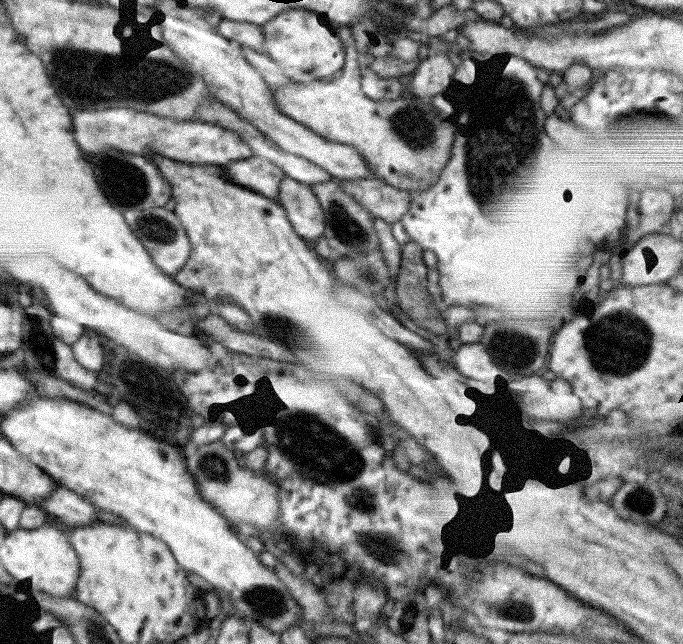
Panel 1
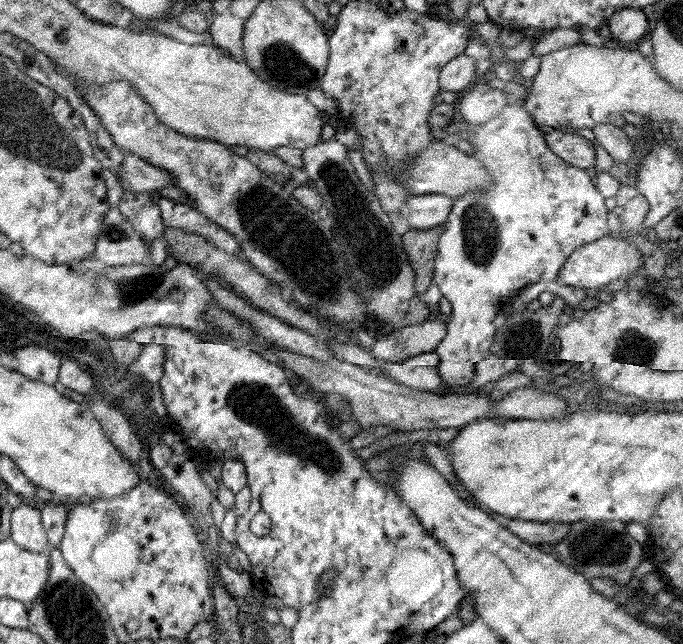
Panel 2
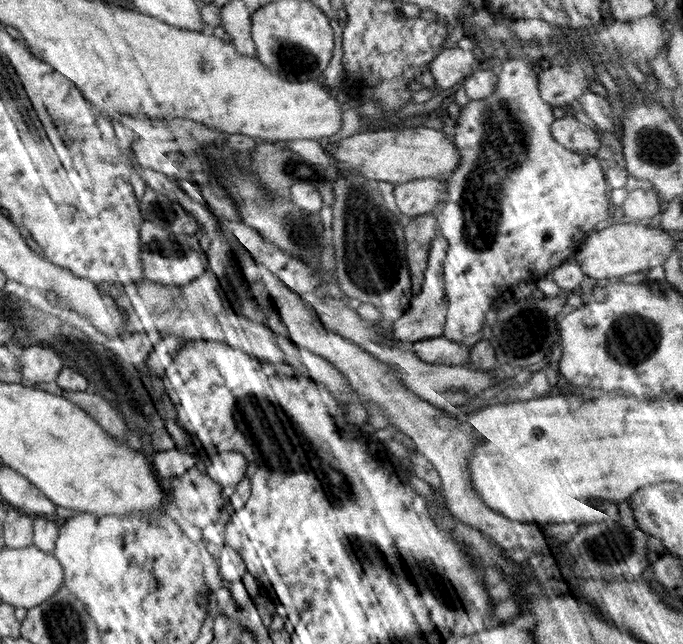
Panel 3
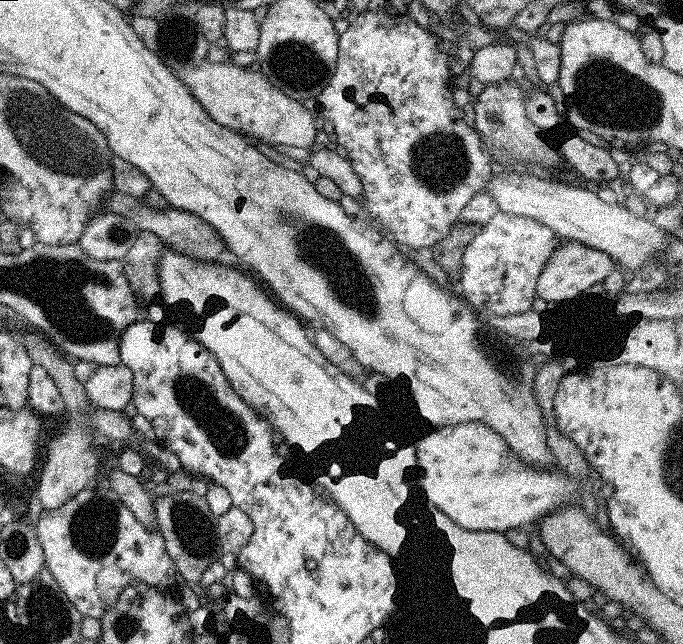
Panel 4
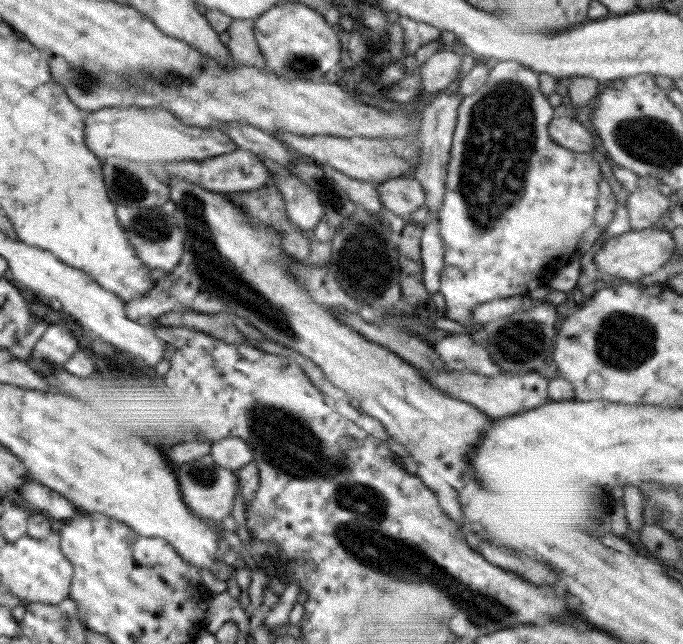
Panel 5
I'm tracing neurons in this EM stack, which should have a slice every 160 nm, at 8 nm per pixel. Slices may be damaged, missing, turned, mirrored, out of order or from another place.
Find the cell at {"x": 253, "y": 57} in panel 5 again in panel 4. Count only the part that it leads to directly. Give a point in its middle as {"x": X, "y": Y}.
{"x": 241, "y": 31}

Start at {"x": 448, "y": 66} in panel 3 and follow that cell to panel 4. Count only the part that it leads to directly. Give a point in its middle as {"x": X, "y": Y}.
{"x": 494, "y": 63}

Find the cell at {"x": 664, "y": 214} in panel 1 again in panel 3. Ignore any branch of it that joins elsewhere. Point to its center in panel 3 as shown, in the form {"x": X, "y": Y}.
{"x": 641, "y": 205}

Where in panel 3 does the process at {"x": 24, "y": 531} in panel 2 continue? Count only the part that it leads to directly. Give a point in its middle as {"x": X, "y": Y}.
{"x": 18, "y": 527}

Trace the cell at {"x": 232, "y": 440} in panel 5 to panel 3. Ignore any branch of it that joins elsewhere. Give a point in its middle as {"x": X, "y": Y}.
{"x": 227, "y": 468}

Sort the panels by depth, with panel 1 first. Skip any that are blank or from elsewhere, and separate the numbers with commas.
1, 5, 3, 2, 4

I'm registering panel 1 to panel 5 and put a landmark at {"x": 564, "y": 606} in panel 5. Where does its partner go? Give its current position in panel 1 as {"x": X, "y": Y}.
{"x": 563, "y": 602}

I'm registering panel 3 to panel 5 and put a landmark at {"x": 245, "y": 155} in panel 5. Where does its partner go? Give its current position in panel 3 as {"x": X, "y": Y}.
{"x": 246, "y": 151}

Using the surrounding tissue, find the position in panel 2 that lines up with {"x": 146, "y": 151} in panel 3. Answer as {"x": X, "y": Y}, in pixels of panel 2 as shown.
{"x": 114, "y": 140}

